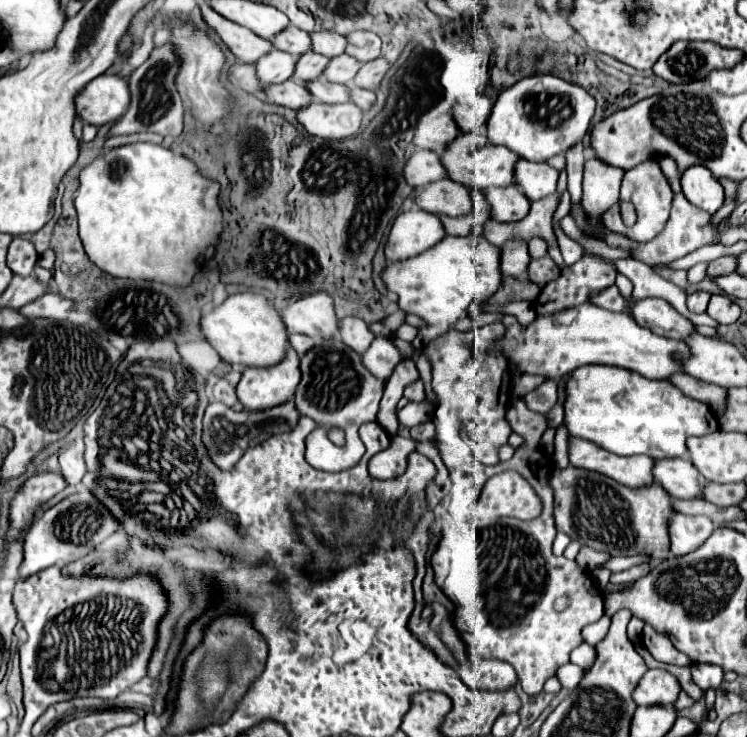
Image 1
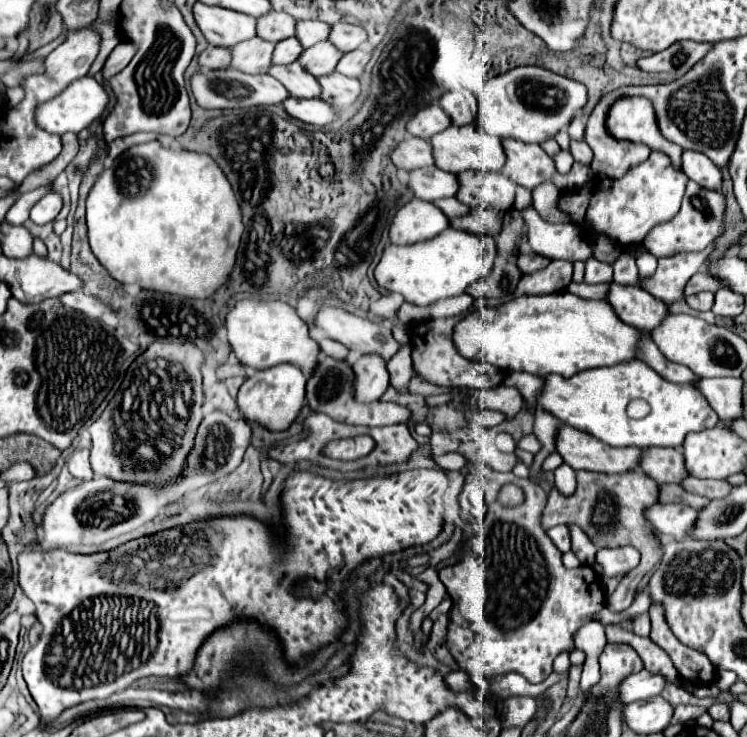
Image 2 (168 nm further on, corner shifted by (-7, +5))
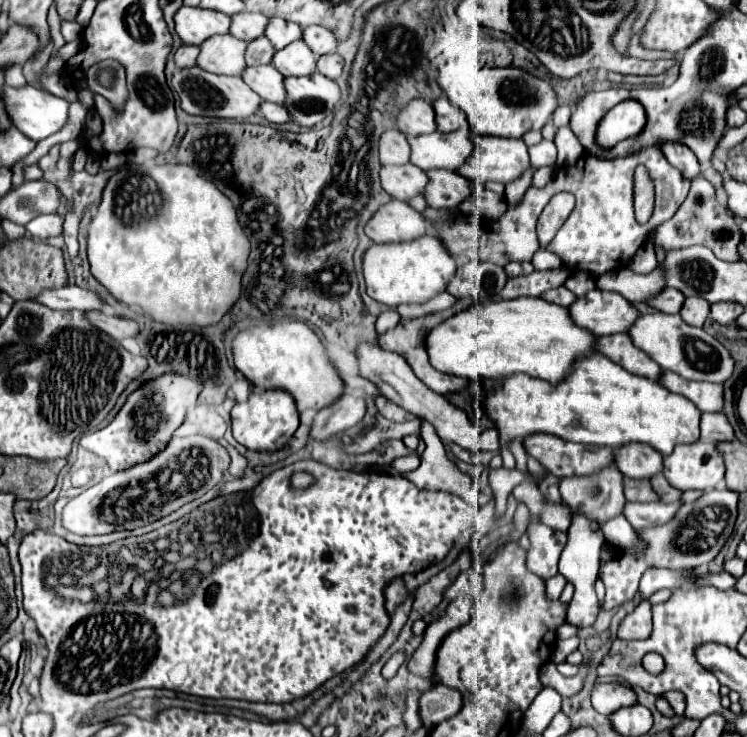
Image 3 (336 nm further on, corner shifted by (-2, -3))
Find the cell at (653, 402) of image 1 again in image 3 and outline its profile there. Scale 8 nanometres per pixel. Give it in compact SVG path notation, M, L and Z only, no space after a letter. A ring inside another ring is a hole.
M589 353L577 359L571 373L557 385L523 373L507 375L507 379L501 379L499 387L487 393L483 411L499 433L499 453L505 469L516 467L509 443L531 433L549 433L565 441L613 449L629 441L641 441L655 447L661 455L669 455L675 445L695 443L699 439L701 419L699 409L685 397L667 391L657 381L627 373L601 353Z

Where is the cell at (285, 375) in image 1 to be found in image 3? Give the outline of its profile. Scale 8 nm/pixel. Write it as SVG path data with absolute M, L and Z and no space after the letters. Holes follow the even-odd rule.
M273 389L253 393L245 403L237 403L231 411L231 427L237 443L251 451L277 451L283 449L299 427L299 415L295 401L289 393Z

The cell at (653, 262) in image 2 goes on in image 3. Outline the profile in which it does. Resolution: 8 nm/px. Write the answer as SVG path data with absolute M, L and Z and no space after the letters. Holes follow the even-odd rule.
M647 241L639 249L639 253L635 253L635 257L631 259L629 267L635 273L651 273L657 267L657 257L655 257L655 249L653 249L653 243L651 241Z

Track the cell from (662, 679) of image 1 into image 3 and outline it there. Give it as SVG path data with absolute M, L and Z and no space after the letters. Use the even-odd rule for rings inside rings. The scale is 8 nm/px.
M595 683L591 691L593 709L601 715L615 713L619 707L629 707L637 703L637 695L633 689L627 689L619 683Z

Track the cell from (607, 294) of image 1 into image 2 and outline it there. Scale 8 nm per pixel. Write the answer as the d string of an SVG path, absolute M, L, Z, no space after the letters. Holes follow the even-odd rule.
M612 281L608 283L596 283L596 285L588 285L588 283L570 283L566 287L566 291L570 293L576 293L580 297L586 297L586 299L606 299L608 297L608 291L610 291L610 285Z

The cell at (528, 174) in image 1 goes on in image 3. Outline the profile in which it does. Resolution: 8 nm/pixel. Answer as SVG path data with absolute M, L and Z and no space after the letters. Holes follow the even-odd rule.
M471 135L471 141L475 149L457 173L473 183L509 183L529 167L529 153L523 139Z

